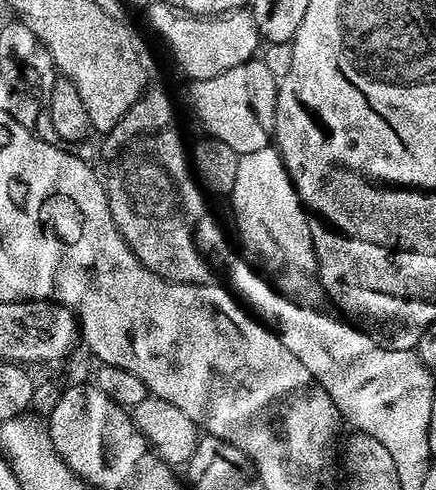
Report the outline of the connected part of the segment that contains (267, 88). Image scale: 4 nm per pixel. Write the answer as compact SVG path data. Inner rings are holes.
M254 57L248 59L243 65L235 65L235 69L227 69L227 73L219 73L219 77L207 77L206 79L194 79L188 84L189 87L185 91L185 107L189 110L189 115L193 118L195 126L201 130L210 139L218 139L224 141L227 145L231 145L231 149L235 149L237 155L246 155L247 153L255 153L255 149L263 149L270 146L274 142L273 126L275 125L275 101L277 100L278 79L271 77L271 72L267 70L267 65L261 63L260 58Z

